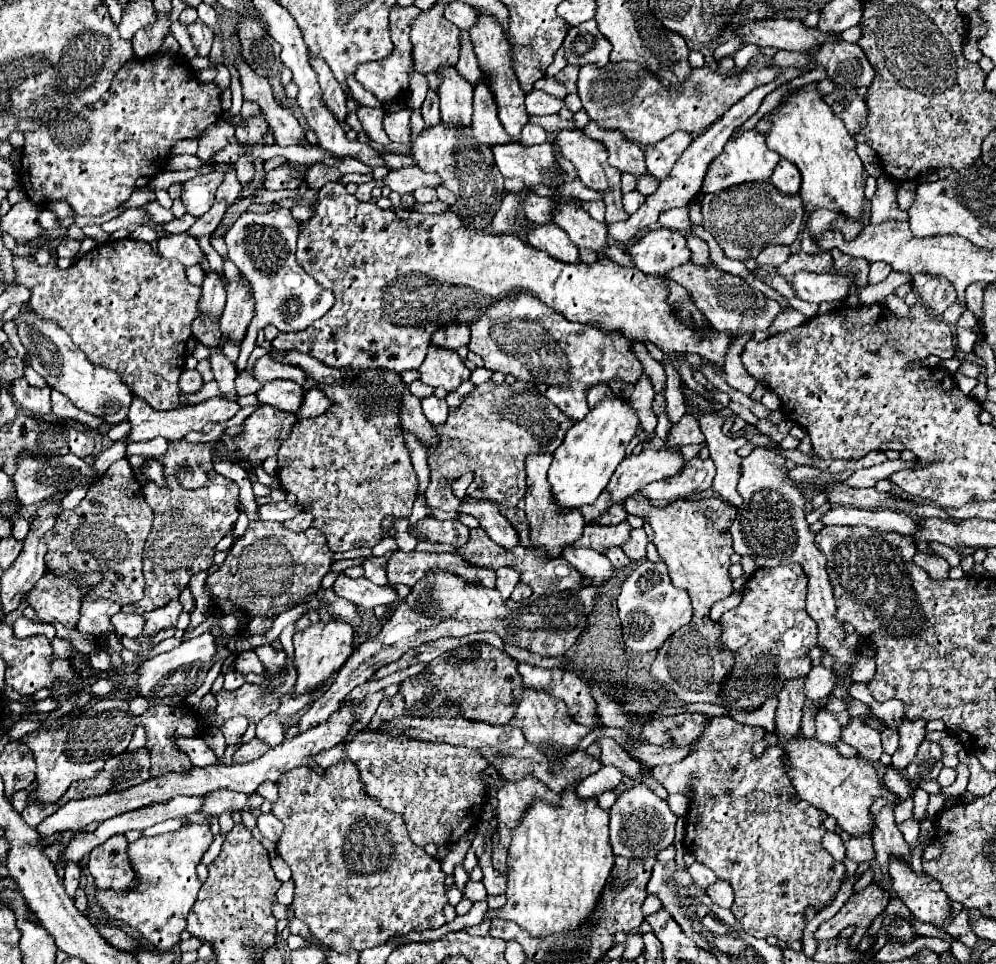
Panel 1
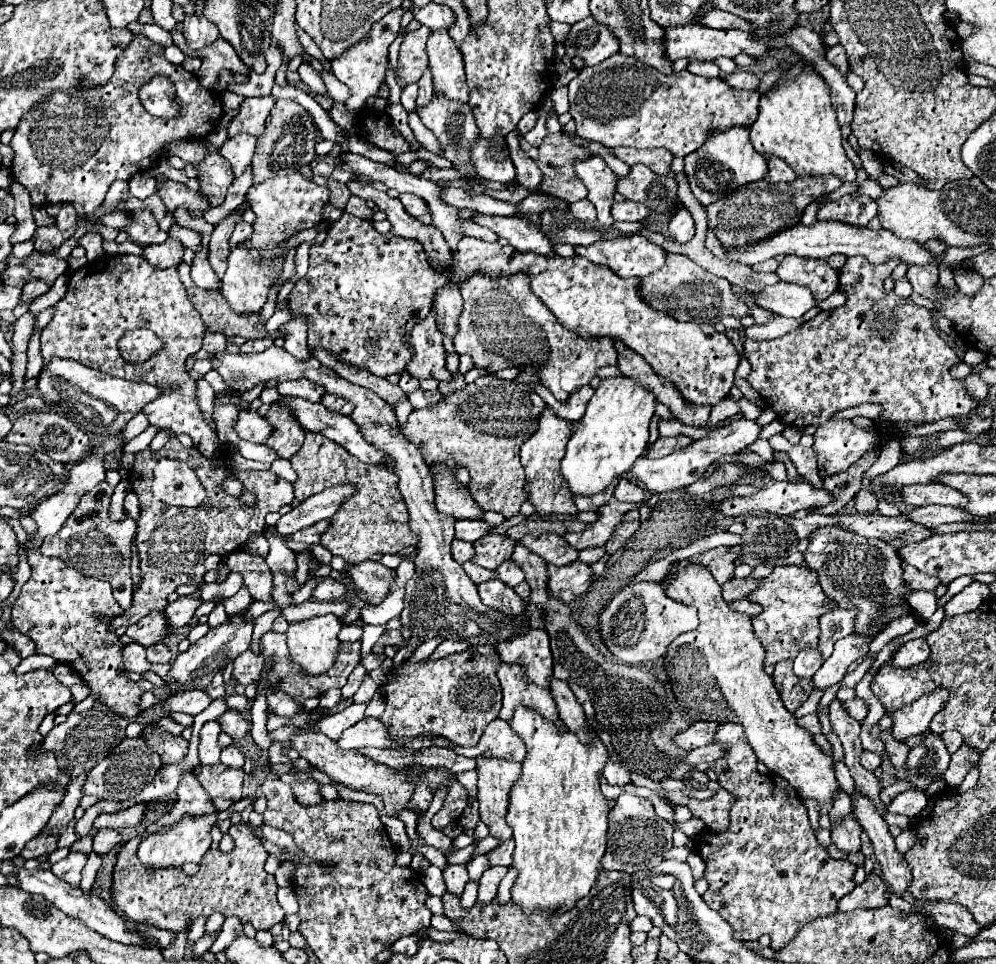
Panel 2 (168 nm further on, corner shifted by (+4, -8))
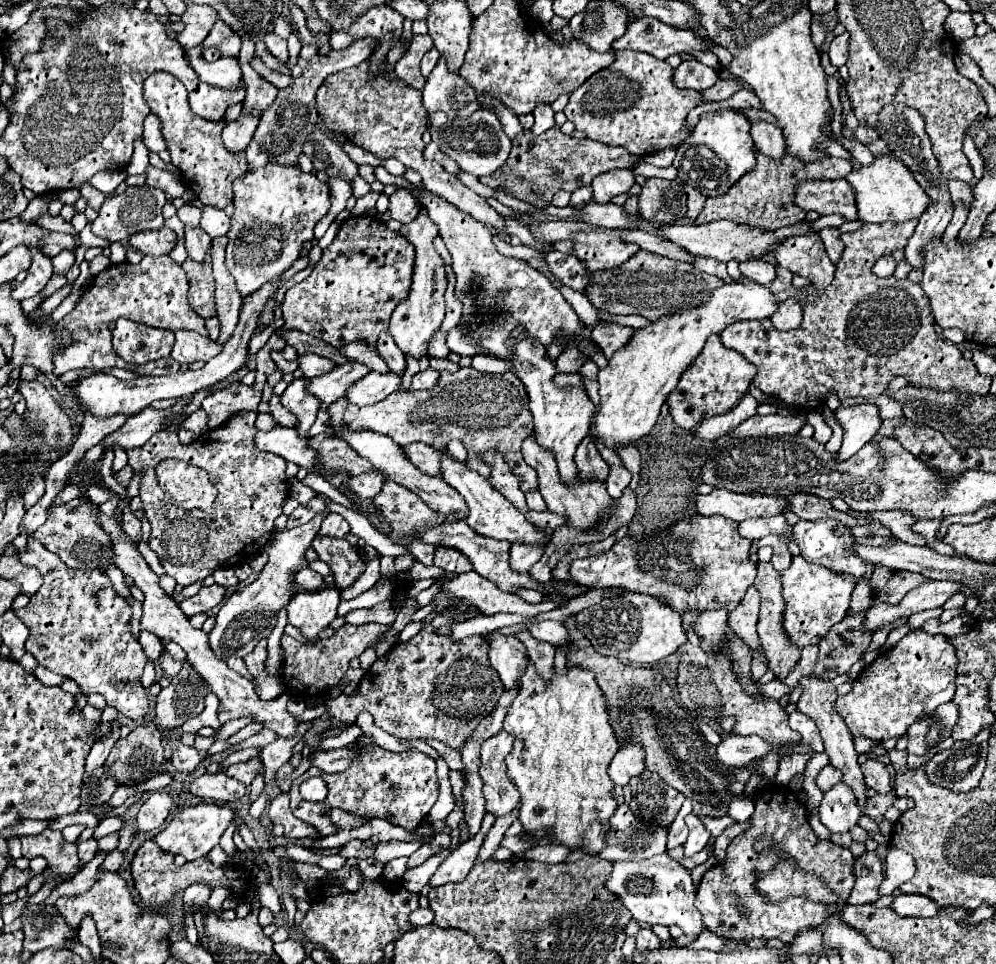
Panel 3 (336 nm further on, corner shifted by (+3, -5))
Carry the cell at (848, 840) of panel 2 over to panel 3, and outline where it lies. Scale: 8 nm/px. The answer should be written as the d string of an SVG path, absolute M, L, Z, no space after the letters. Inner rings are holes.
M838 783L824 793L820 821L830 829L830 833L848 833L858 825L858 819L860 811L854 803L854 793L844 783Z

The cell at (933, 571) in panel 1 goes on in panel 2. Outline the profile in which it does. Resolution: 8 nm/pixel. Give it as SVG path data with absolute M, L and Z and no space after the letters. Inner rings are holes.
M903 566L903 582L911 590L935 590L941 582L929 574L921 574L921 570L913 566Z

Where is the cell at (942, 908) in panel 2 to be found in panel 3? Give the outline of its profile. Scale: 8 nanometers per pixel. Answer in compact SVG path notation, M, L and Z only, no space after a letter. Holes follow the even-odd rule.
M900 893L890 907L894 907L894 911L902 917L934 917L942 911L942 907L936 901L922 895L906 893Z

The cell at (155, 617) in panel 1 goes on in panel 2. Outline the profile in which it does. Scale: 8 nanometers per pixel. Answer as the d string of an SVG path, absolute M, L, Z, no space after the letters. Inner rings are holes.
M181 596L177 602L167 604L165 614L167 614L171 630L175 632L177 628L189 624L191 618L195 616L195 610L201 606L201 602L203 602L201 596Z

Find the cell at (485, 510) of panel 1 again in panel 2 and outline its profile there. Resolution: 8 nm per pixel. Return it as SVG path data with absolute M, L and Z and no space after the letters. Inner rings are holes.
M431 464L429 470L433 476L435 504L439 512L445 512L457 520L477 520L483 514L477 502L471 498L469 490L457 482L449 468L445 468L443 464Z

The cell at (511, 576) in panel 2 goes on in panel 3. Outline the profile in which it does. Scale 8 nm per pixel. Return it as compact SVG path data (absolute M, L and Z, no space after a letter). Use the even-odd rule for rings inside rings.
M514 543L510 547L510 567L518 573L526 573L542 557L542 553L544 553L544 547L530 547L524 543Z

